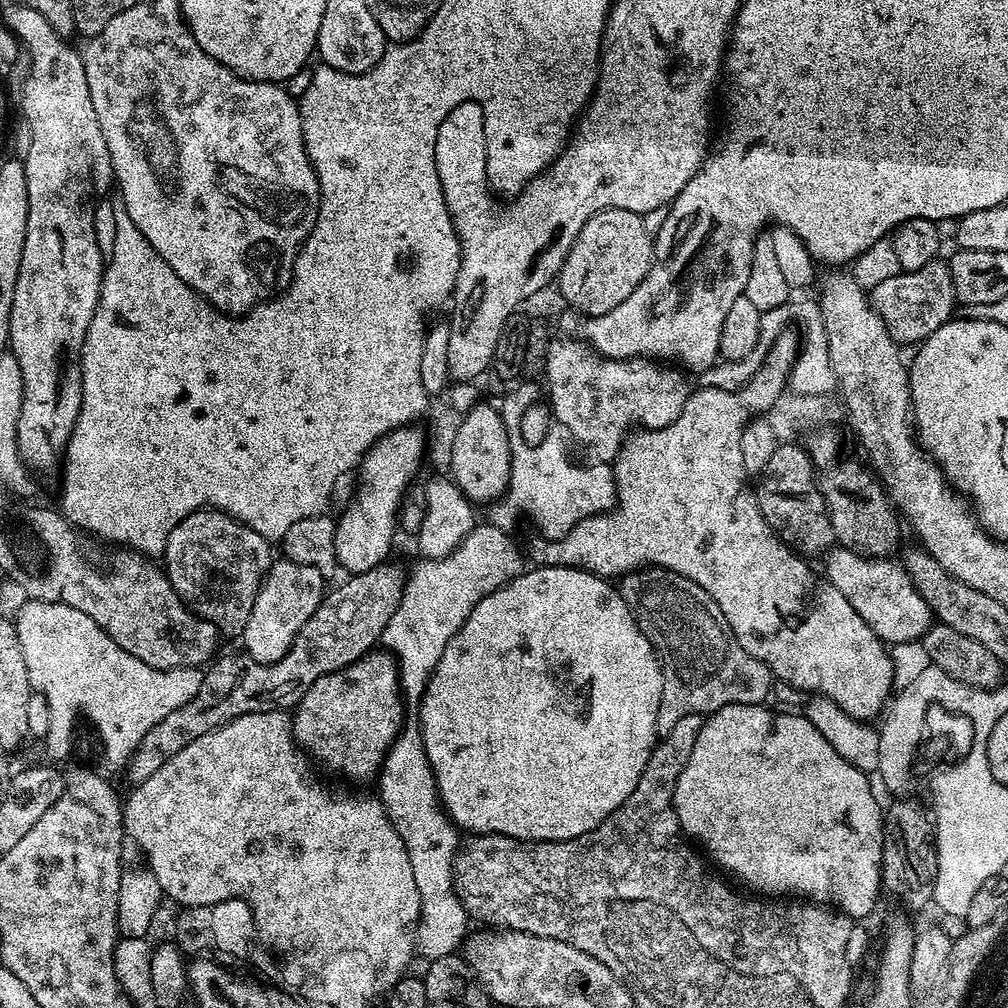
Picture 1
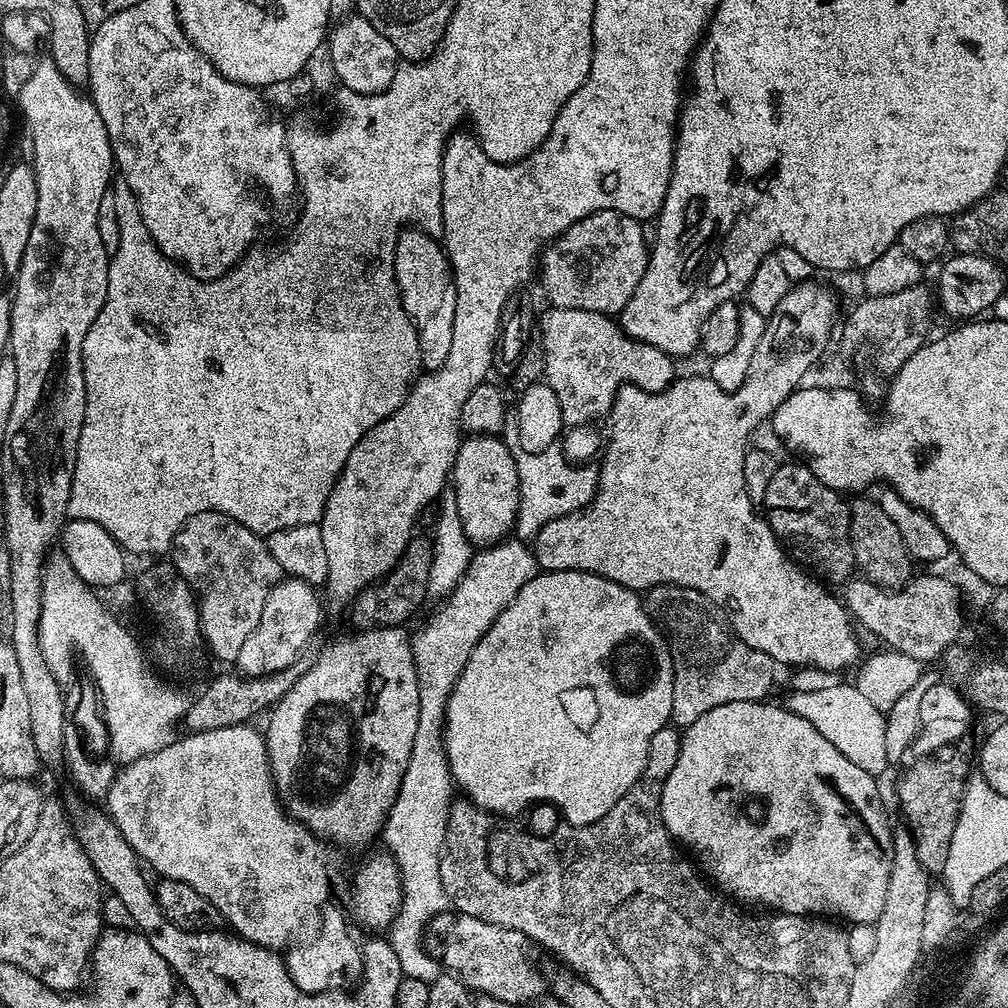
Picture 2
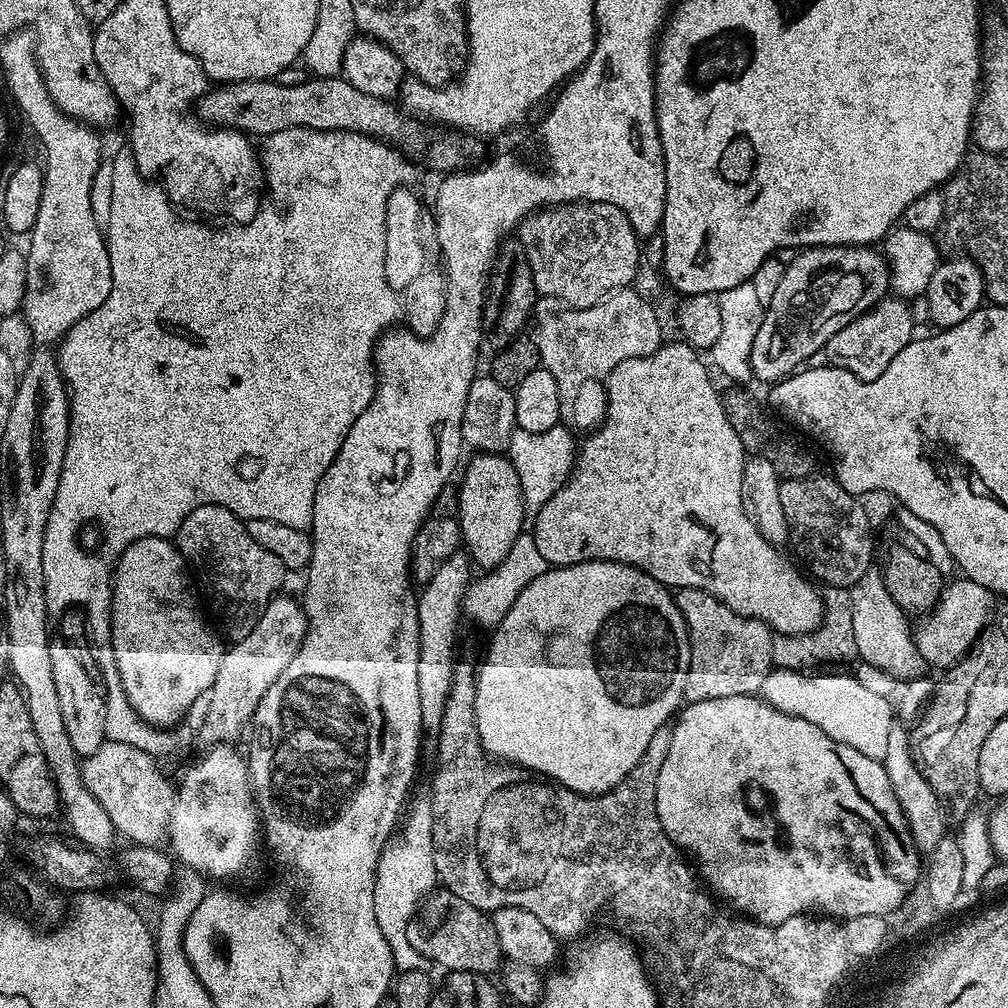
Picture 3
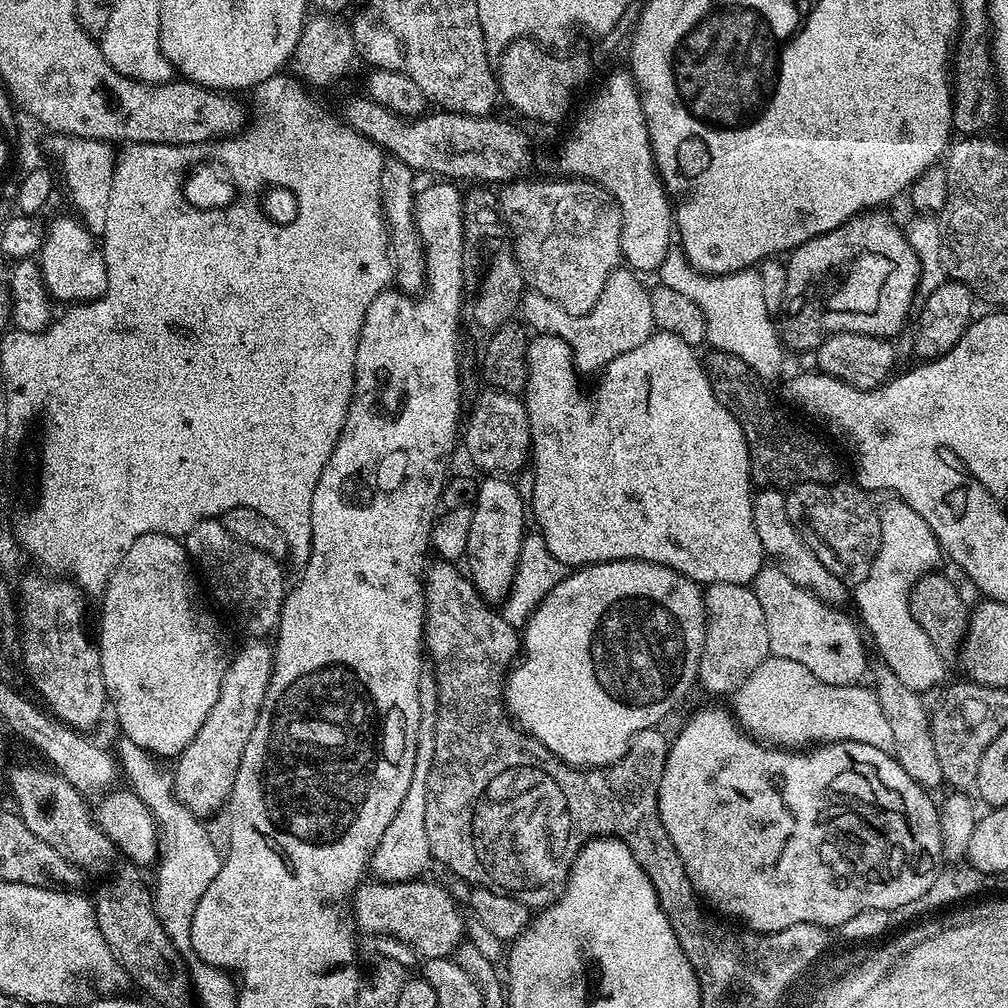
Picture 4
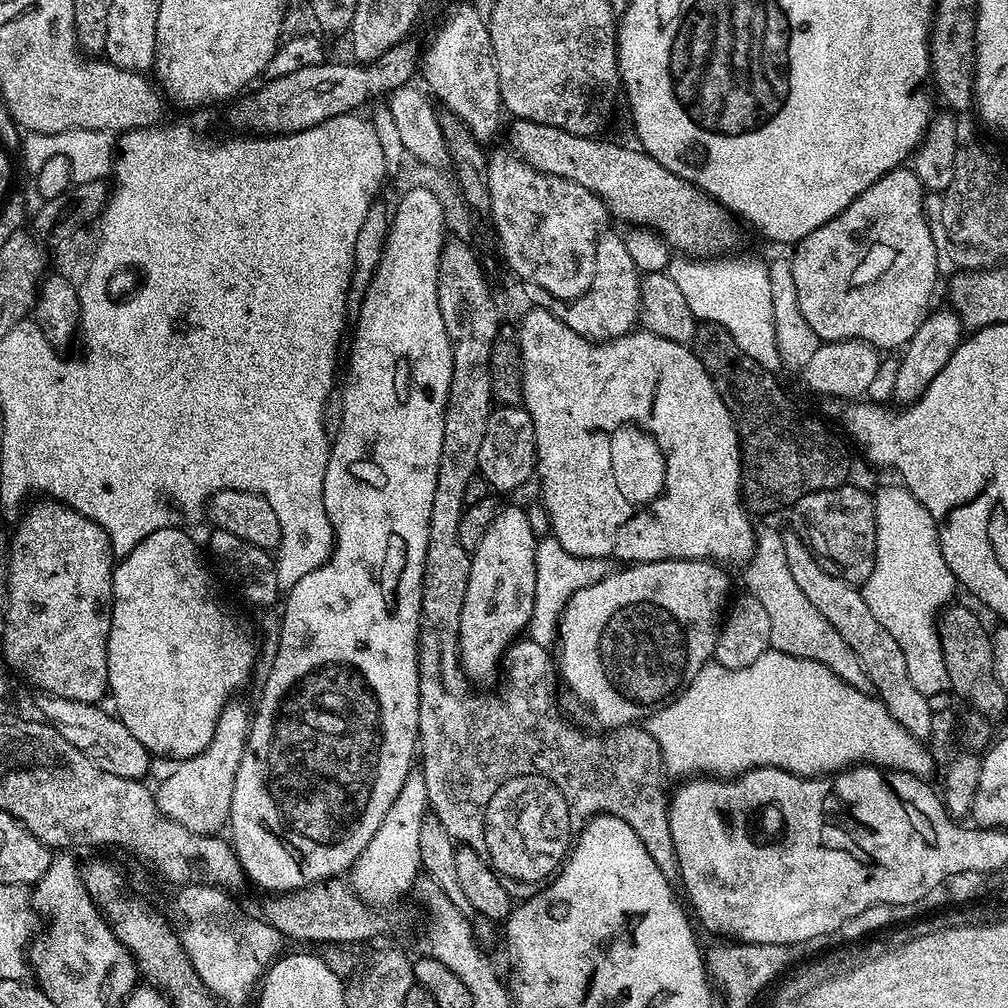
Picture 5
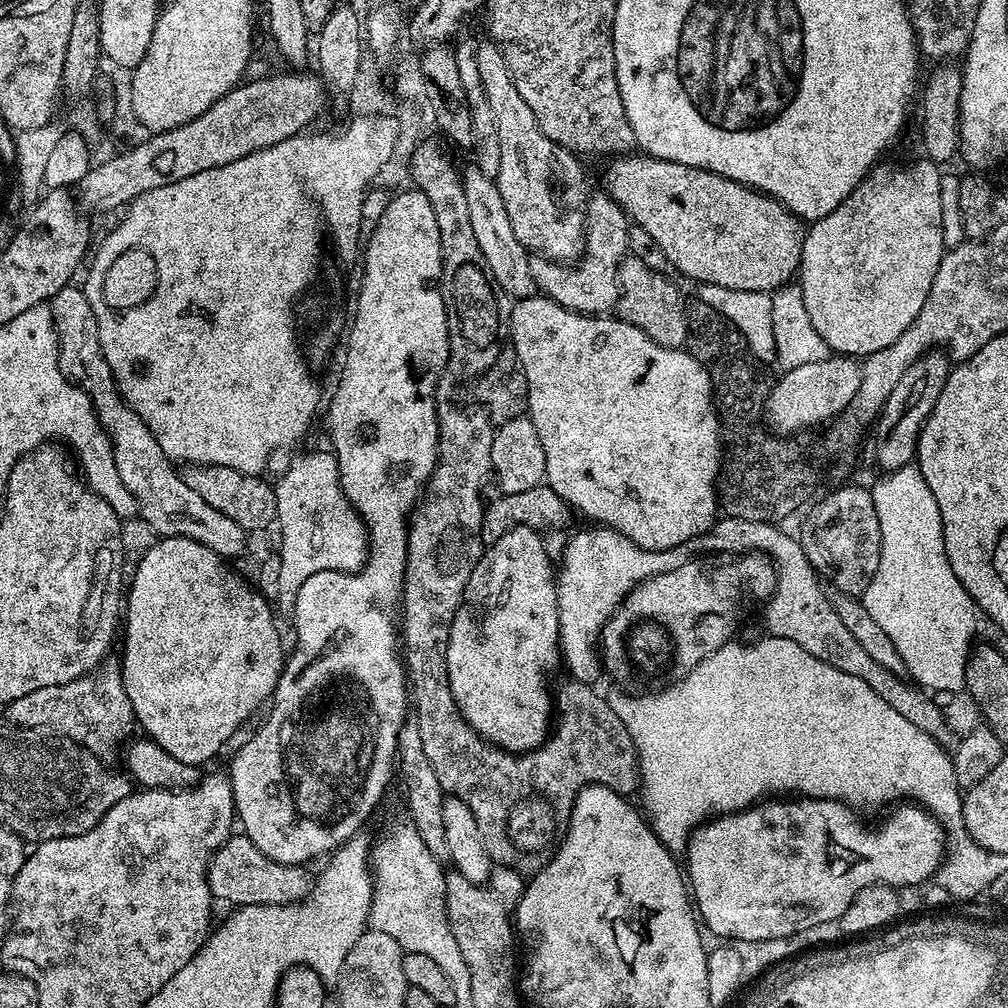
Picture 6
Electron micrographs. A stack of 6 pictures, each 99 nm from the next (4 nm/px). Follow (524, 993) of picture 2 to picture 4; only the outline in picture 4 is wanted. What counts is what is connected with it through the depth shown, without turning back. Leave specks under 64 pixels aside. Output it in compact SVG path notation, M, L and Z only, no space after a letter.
M424 879L406 880L403 884L361 883L350 900L355 927L361 933L369 932L373 938L393 936L424 960L451 957L465 943L464 920L447 890Z

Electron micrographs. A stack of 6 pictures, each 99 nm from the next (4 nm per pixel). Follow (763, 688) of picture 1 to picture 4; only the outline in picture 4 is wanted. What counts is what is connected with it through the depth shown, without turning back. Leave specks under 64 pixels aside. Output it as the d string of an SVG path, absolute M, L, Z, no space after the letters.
M709 584L704 593L704 645L700 655L699 687L727 697L769 657L766 614L759 595L746 584Z

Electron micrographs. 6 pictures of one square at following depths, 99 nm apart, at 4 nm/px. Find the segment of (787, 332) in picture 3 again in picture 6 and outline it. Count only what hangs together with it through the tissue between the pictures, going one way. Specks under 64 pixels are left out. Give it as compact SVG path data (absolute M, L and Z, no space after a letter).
M920 158L917 164L884 163L877 163L864 182L830 214L811 221L802 242L798 283L806 314L810 314L814 330L822 334L829 349L842 356L863 358L899 338L902 330L918 318L946 251L939 167L927 158Z

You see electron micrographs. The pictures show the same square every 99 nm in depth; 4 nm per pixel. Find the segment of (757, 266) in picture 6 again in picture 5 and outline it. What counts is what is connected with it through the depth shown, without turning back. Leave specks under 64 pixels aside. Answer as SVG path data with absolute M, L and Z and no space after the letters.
M513 119L511 123L512 129L508 132L509 138L512 139L510 148L520 159L525 160L529 166L540 172L573 180L578 182L578 186L586 186L586 190L594 193L615 219L617 216L618 219L632 224L628 226L643 226L663 236L664 243L669 249L691 257L717 258L731 253L733 251L731 248L739 242L740 232L736 229L737 217L722 207L714 197L706 195L702 189L697 188L695 184L686 182L678 178L678 174L666 170L666 166L659 164L653 156L648 155L639 147L623 148L620 144L600 140L604 138L570 134L561 128L535 124L529 120Z

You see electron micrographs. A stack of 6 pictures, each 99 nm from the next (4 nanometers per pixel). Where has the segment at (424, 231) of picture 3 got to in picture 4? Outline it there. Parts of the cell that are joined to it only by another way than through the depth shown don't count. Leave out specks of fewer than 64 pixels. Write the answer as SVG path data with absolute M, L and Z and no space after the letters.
M396 157L385 159L382 176L379 178L380 209L383 210L385 231L388 233L389 261L392 266L393 279L397 289L405 295L417 295L423 291L427 281L424 248L420 244L420 236L413 218L415 204L416 174Z

